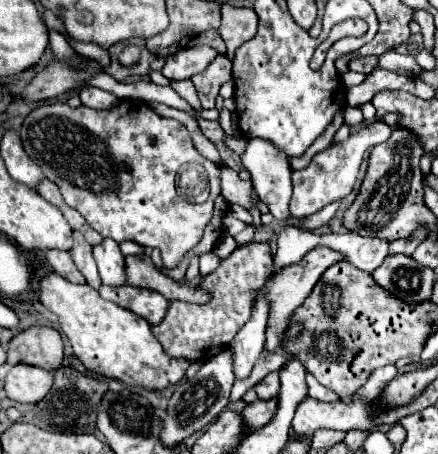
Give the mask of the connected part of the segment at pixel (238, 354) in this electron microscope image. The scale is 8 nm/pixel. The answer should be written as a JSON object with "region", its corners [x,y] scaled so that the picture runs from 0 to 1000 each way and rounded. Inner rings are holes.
{"region":[[[591,652],[578,670],[578,692],[568,709],[541,731],[537,749],[527,753],[527,771],[537,780],[537,828],[564,833],[591,780],[600,775],[605,758],[605,727],[610,727],[610,696],[614,696],[614,661]]]}

